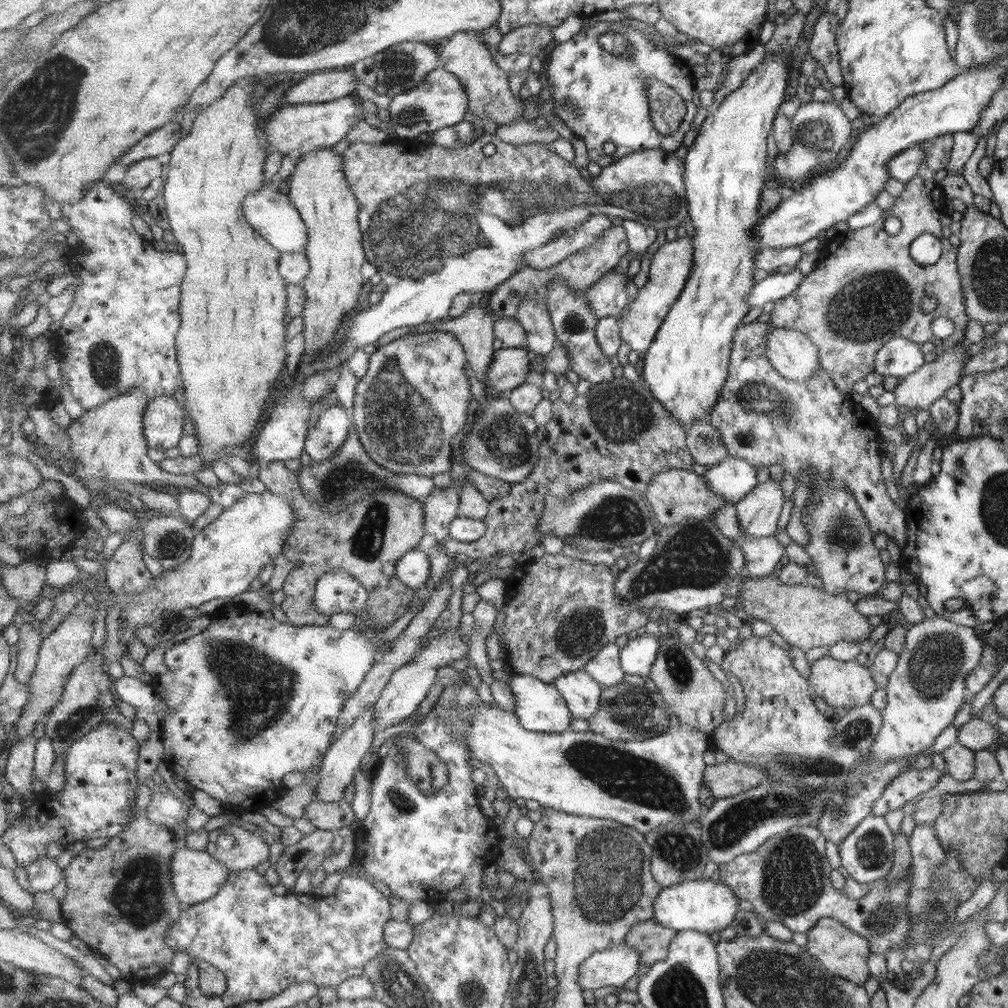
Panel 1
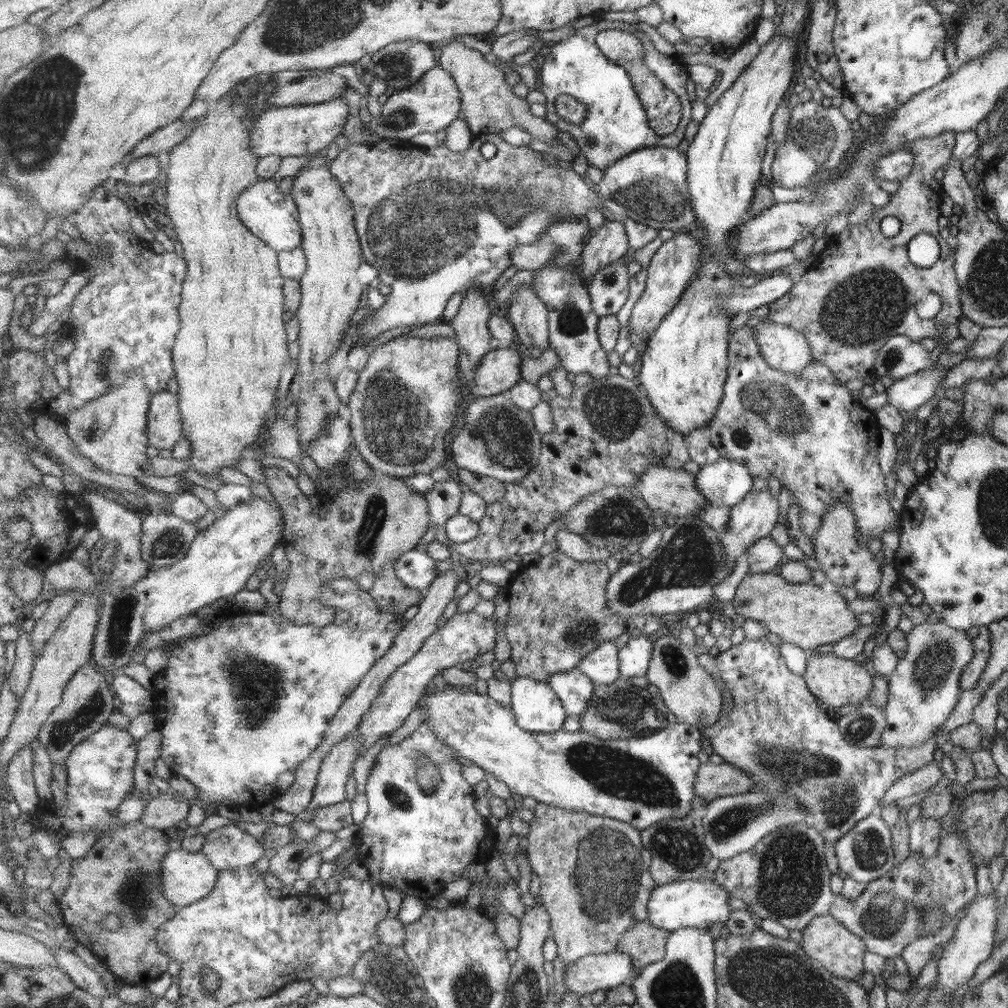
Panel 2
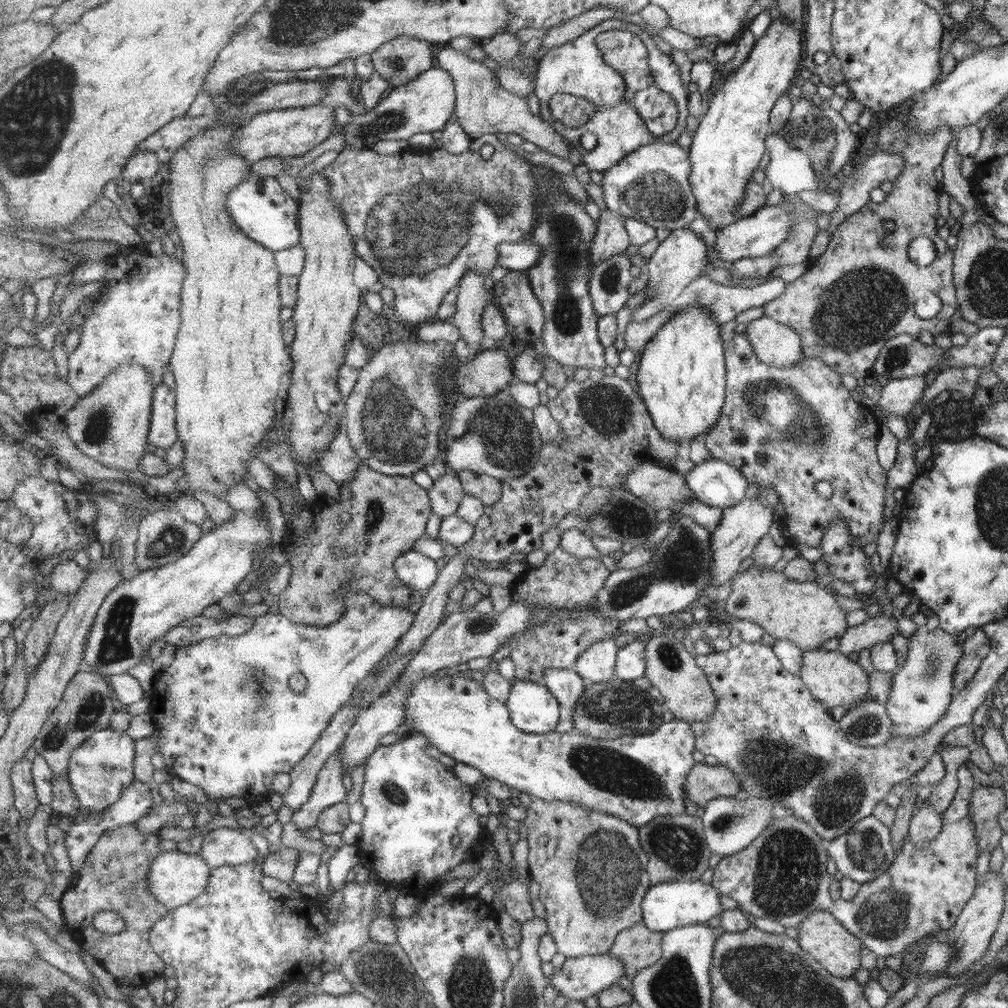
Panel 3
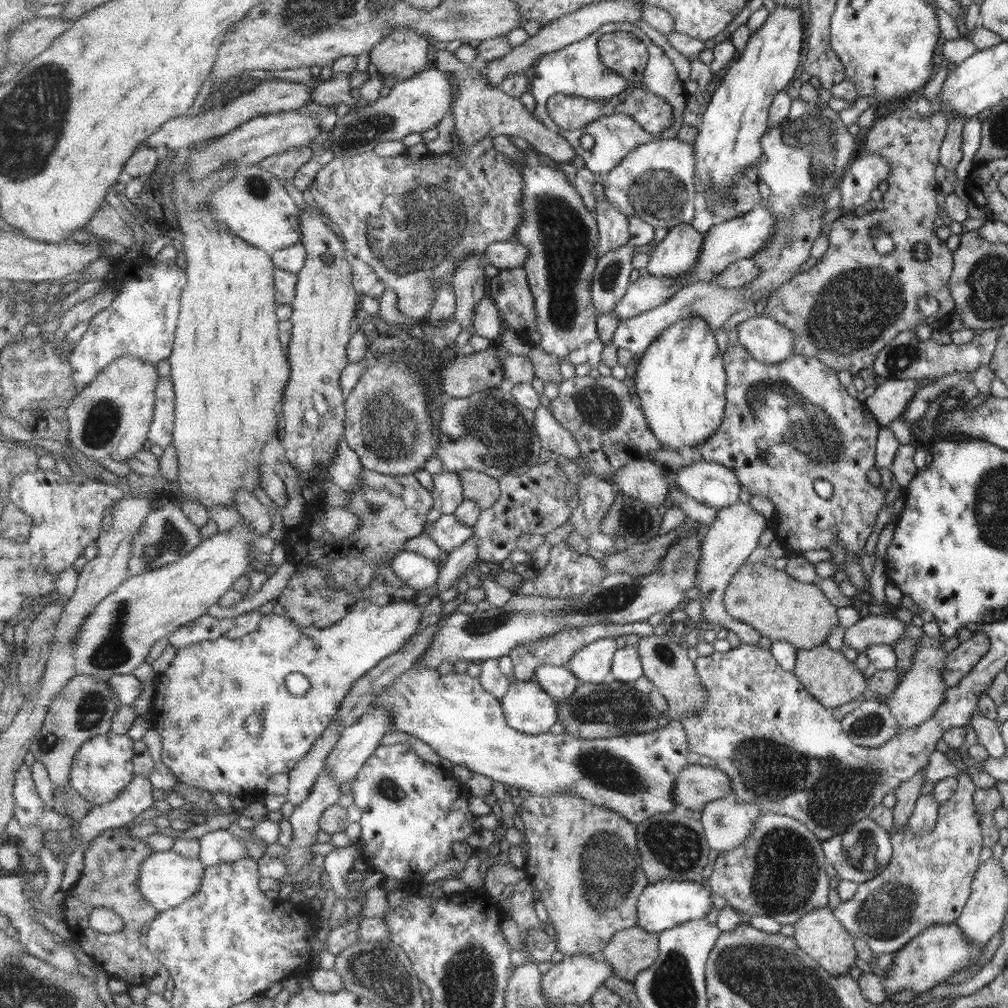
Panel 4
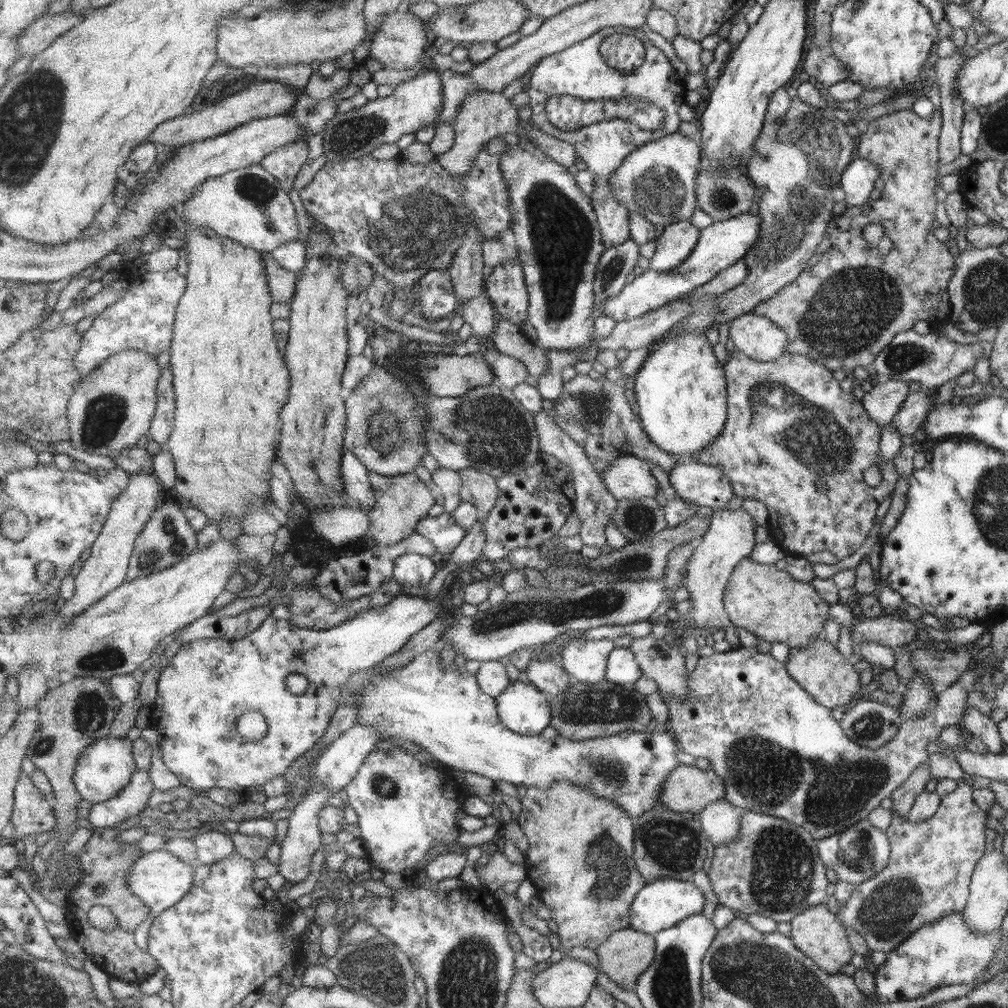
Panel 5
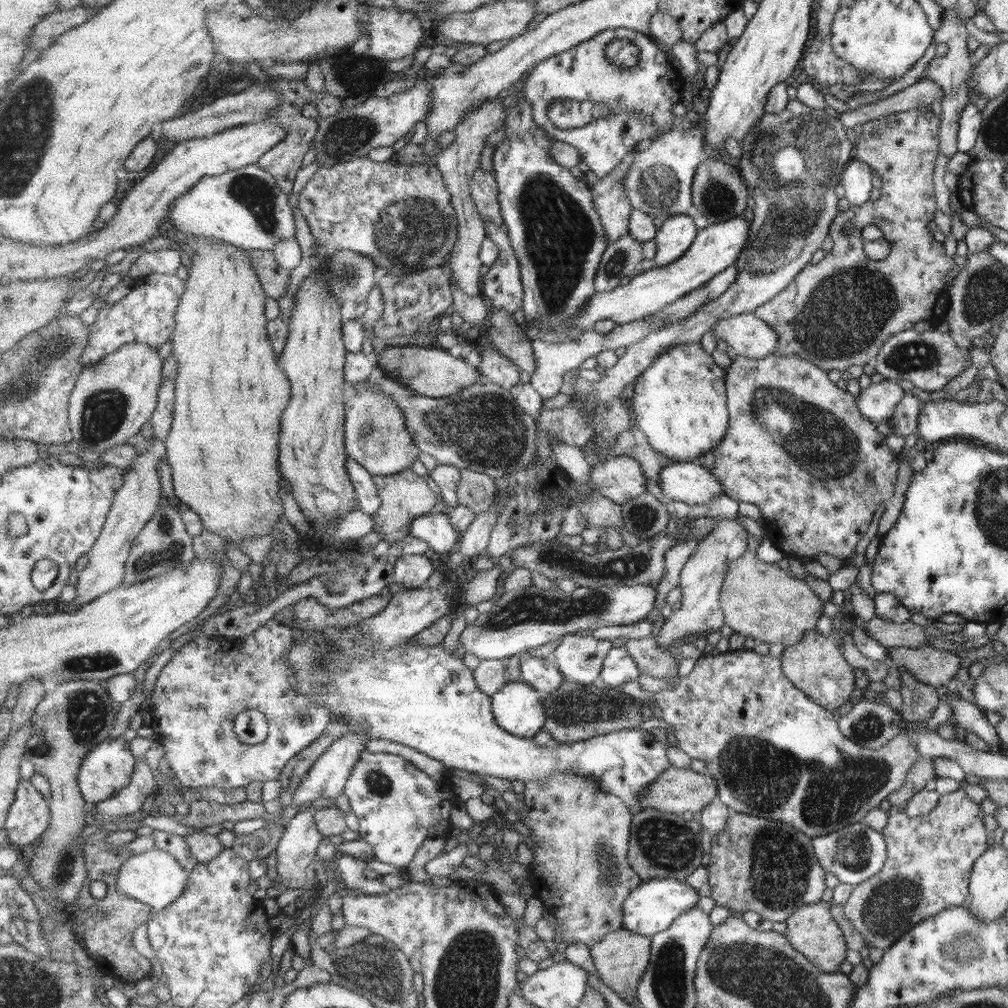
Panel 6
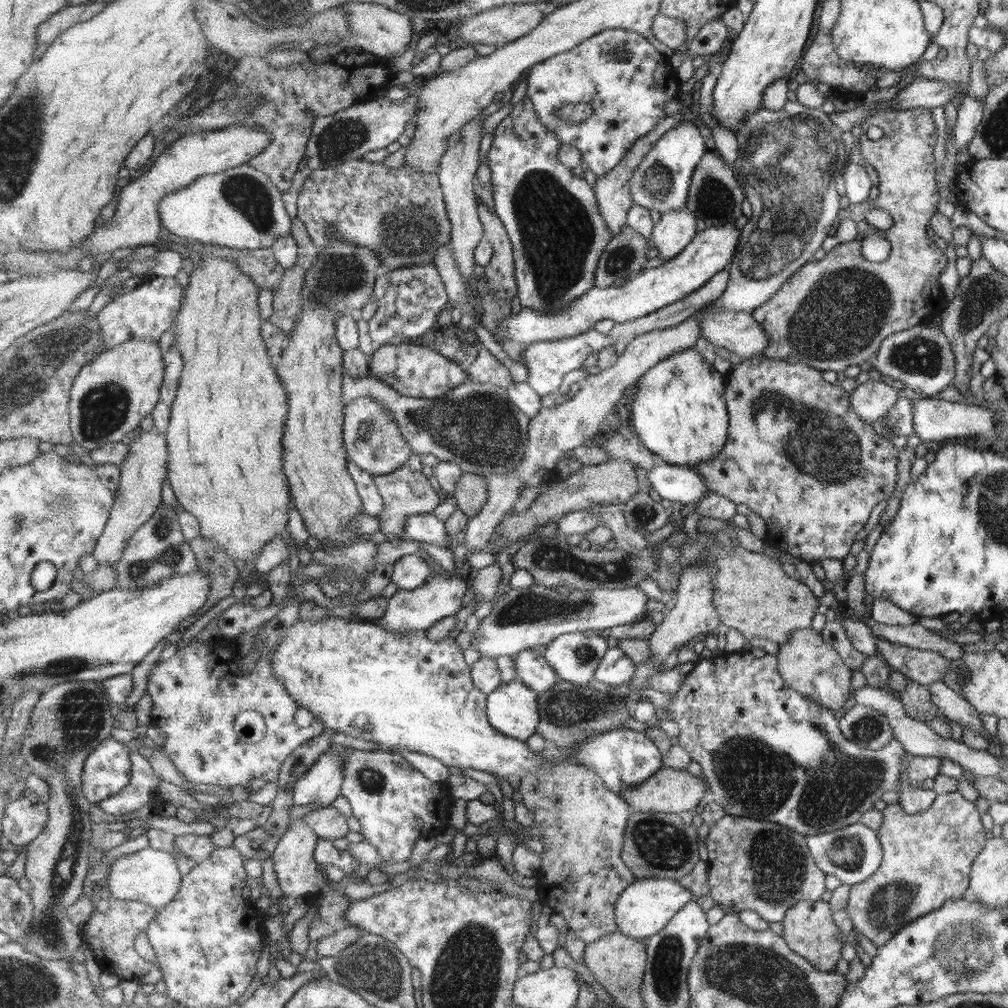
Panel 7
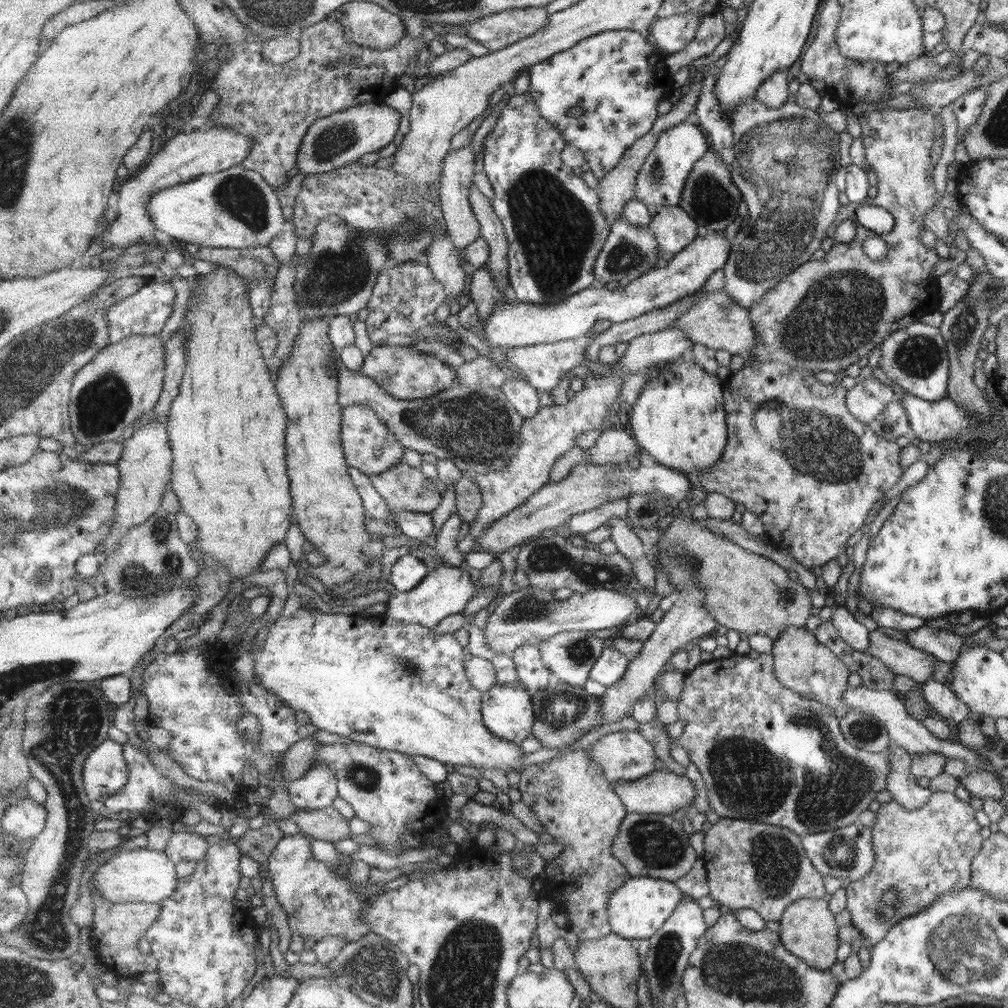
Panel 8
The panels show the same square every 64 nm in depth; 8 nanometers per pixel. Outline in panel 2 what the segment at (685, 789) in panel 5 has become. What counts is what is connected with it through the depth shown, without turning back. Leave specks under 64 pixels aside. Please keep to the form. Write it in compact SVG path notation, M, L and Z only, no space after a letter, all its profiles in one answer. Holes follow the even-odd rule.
M725 762L701 764L695 780L695 793L701 796L705 804L719 797L746 793L752 787L753 781L747 771Z

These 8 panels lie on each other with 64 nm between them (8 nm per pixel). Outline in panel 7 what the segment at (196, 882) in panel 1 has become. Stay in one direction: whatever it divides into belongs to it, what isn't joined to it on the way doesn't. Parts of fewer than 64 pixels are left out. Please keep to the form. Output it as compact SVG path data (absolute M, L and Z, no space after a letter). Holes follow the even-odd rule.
M149 846L113 862L106 888L109 888L109 891L120 900L143 902L159 912L175 901L178 892L182 890L183 880L184 875L177 866L174 854L155 850Z

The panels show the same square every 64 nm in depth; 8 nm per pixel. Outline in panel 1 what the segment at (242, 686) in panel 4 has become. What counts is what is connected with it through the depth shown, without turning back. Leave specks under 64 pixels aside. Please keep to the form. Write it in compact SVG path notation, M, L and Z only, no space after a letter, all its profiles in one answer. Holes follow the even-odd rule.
M345 569L327 571L317 581L317 587L315 587L315 608L321 614L327 614L327 616L333 616L333 614L339 614L339 612L351 612L355 615L355 622L347 630L338 630L328 624L325 626L295 626L291 622L282 623L274 618L265 620L257 612L247 612L243 616L229 618L227 614L220 611L210 615L210 624L200 634L169 647L165 651L165 664L168 666L168 671L163 674L153 675L151 680L153 687L169 703L169 716L167 716L166 720L163 720L161 730L165 753L164 764L171 771L175 770L177 766L181 766L185 770L183 774L191 786L195 786L195 788L204 791L212 798L219 800L222 805L231 806L235 810L259 813L263 808L273 806L275 797L283 794L284 791L282 791L280 785L283 784L283 778L287 774L291 774L295 770L305 773L305 770L309 768L321 769L321 764L323 764L323 760L325 760L325 756L327 756L327 752L329 752L331 744L335 740L337 722L339 722L339 716L343 712L345 702L355 696L355 692L361 688L363 680L382 654L382 648L378 646L383 643L380 639L382 632L365 632L365 630L361 630L361 627L365 627L363 619L365 619L365 607L367 607L368 600L369 593L365 585L359 579L354 578L349 571Z

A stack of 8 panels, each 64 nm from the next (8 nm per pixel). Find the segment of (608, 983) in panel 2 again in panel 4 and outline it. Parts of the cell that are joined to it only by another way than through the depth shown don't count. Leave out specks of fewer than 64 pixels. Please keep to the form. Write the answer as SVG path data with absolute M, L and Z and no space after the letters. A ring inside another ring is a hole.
M564 955L563 960L544 975L543 995L557 1007L564 1004L582 1005L592 1000L593 994L606 986L607 980L616 976L615 968L607 959L591 955Z

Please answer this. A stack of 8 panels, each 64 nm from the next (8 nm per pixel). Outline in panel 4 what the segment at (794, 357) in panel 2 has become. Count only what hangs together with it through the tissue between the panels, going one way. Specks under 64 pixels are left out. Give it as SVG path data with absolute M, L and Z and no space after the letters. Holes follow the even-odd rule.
M755 315L738 323L736 340L750 352L752 358L767 365L779 365L794 354L791 331L769 317Z

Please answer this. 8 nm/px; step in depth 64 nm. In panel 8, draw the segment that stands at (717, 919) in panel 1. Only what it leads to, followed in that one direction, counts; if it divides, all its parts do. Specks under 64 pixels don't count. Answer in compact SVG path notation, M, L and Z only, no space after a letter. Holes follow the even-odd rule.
M634 877L611 898L610 923L613 932L634 941L640 938L650 939L673 917L675 910L686 898L687 895L679 889L675 881Z

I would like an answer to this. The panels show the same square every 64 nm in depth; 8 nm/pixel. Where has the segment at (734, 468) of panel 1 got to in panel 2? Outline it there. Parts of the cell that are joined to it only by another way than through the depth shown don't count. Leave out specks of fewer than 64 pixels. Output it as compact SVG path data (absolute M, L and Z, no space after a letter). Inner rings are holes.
M723 457L703 464L695 477L698 488L711 505L729 508L740 503L753 482L745 465Z

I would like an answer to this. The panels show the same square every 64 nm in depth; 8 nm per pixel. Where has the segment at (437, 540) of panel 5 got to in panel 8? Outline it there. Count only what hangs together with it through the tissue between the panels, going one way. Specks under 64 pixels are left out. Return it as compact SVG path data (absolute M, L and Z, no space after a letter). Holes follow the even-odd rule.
M350 466L350 475L362 496L366 512L371 519L395 524L407 537L418 539L428 544L435 542L438 536L437 526L431 514L403 512L393 514L383 496L375 489L372 476Z

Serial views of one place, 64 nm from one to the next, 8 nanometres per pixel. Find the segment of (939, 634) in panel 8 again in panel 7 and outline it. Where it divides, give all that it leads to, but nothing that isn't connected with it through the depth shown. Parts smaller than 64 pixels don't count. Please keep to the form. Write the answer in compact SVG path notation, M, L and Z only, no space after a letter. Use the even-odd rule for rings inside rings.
M869 618L866 624L871 635L888 644L900 645L916 650L933 650L951 661L962 656L958 644L945 640L939 631L926 629L917 622L909 625L885 625Z

